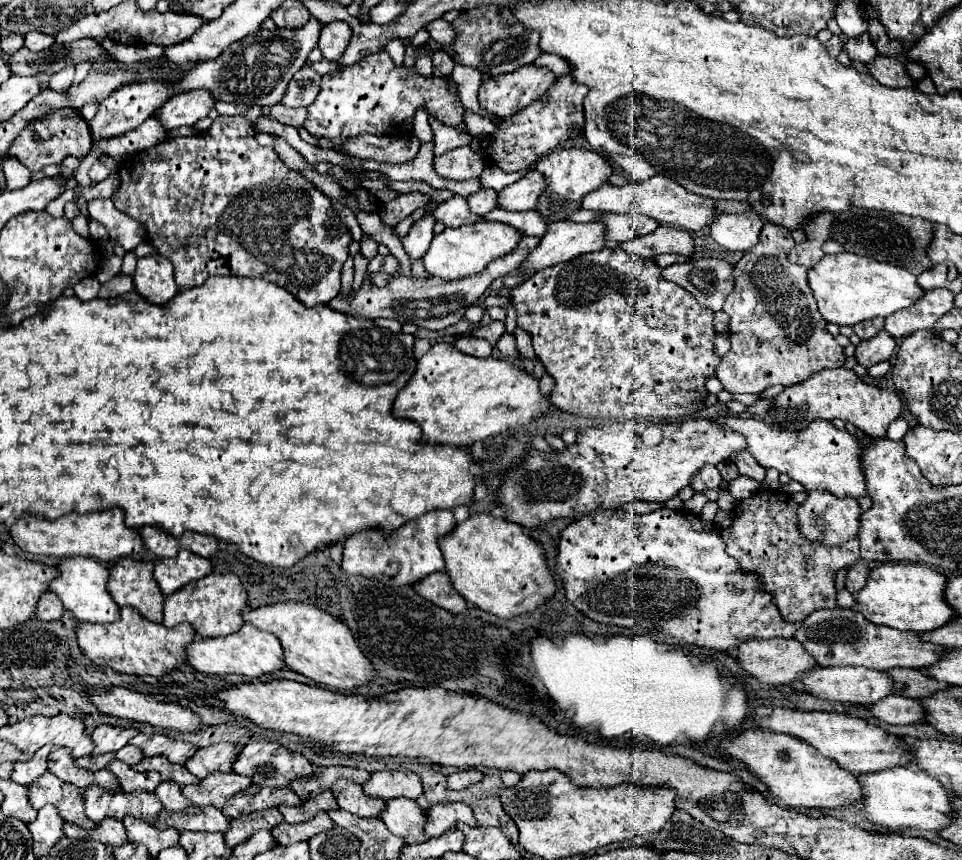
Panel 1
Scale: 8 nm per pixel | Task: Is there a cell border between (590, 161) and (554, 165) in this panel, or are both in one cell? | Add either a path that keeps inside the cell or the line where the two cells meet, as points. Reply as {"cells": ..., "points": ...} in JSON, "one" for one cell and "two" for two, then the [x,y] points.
{"cells":"one","points":[[563,183]]}

